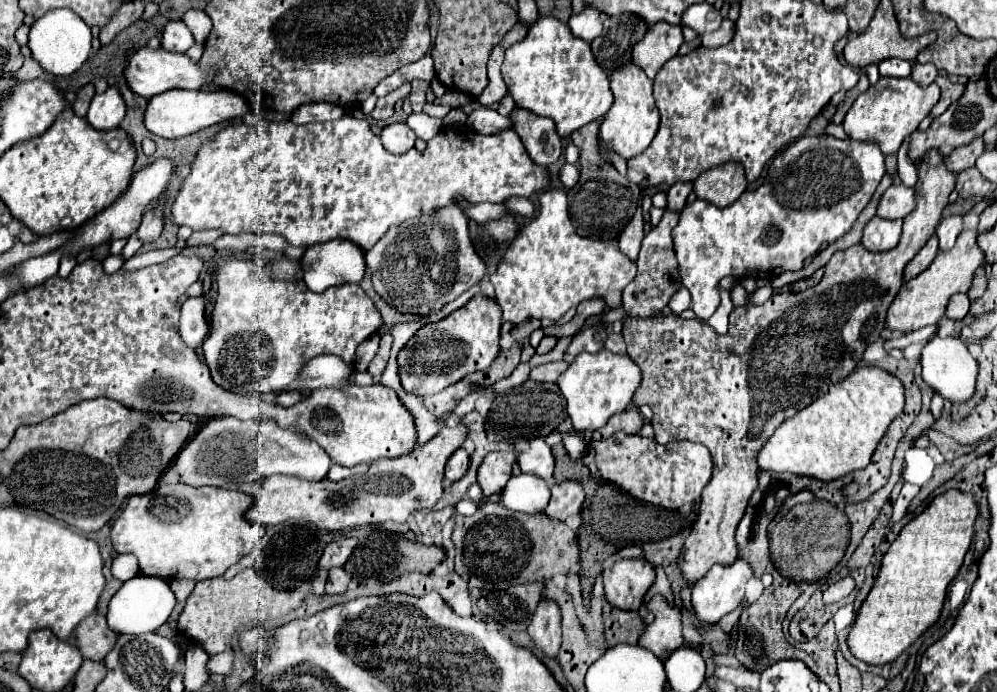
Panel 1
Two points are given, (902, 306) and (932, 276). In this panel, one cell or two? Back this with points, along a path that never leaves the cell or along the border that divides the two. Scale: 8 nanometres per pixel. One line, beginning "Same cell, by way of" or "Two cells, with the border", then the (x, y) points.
Same cell, by way of (917, 290)

